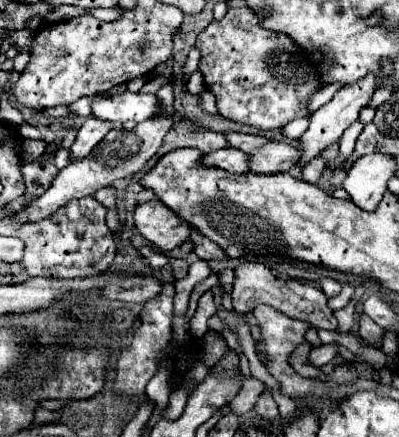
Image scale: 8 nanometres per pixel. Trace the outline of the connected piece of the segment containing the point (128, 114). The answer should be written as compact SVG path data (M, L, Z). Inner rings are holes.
M112 94L92 102L92 116L106 122L142 122L158 114L158 98L154 94Z

